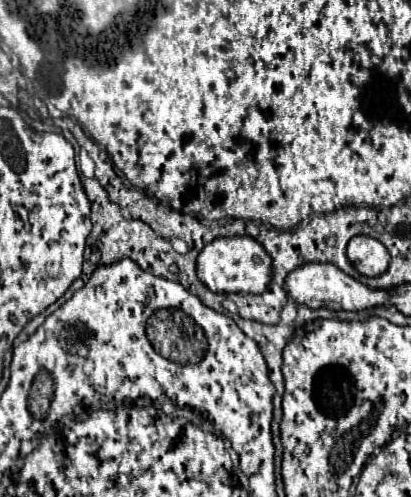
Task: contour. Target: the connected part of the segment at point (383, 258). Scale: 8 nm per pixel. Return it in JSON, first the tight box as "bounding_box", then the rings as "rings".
{"bounding_box":[348,235,390,277],"rings":[[[356,235],[348,243],[348,259],[352,267],[366,277],[378,277],[388,269],[390,255],[386,247],[368,235]]]}

